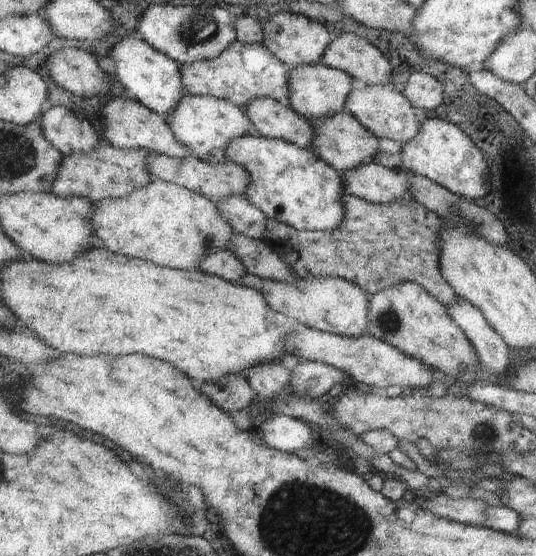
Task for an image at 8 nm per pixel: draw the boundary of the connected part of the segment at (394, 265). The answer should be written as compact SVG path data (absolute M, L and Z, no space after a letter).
M342 194L339 197L339 204L342 215L331 230L297 230L284 222L268 218L260 240L272 248L285 262L289 272L298 278L334 276L352 285L357 285L368 296L389 285L412 282L418 284L427 294L435 297L436 301L443 306L449 306L455 302L458 297L444 281L437 268L437 233L441 222L440 217L412 199L373 204L354 197L352 194Z

